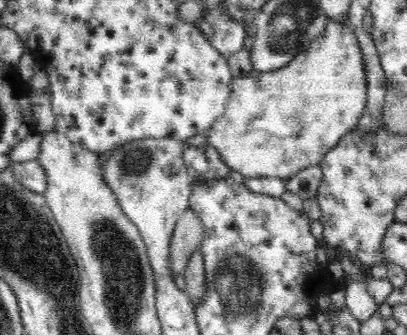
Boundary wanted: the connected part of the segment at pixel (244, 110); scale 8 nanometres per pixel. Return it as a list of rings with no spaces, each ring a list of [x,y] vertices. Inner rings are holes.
[[[328,17],[327,26],[320,37],[311,43],[307,51],[299,53],[285,67],[270,72],[260,72],[254,69],[245,76],[234,78],[231,82],[232,90],[226,103],[225,112],[213,123],[211,129],[204,132],[207,138],[206,144],[214,147],[217,153],[219,153],[221,161],[233,169],[233,171],[241,173],[243,177],[278,177],[279,179],[288,180],[292,175],[297,174],[299,170],[309,165],[320,164],[323,156],[328,151],[331,151],[331,148],[335,147],[339,140],[342,140],[343,136],[347,135],[347,132],[358,127],[359,119],[363,116],[368,100],[368,87],[366,83],[365,60],[363,60],[363,55],[361,55],[357,36],[353,28],[351,28],[351,24],[349,24],[349,18],[345,22],[337,22],[337,20],[331,20]]]

